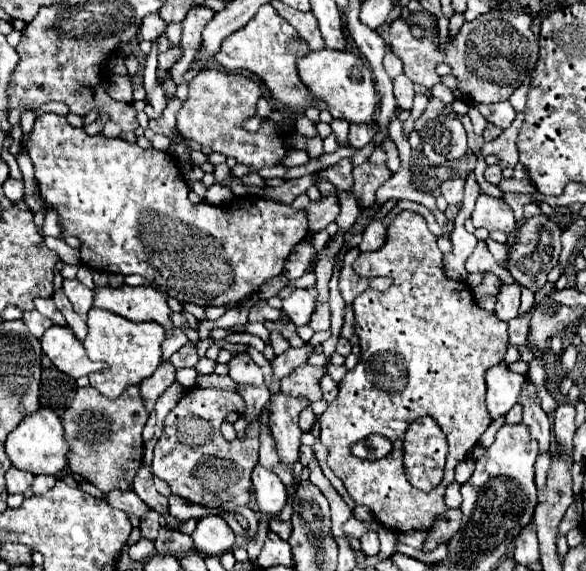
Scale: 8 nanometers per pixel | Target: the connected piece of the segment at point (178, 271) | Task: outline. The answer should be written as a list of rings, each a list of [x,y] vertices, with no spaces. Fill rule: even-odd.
[[[43,113],[41,117],[35,119],[33,131],[29,133],[29,137],[21,139],[33,167],[35,167],[35,181],[39,187],[39,195],[45,201],[45,205],[49,209],[55,209],[59,215],[59,223],[63,227],[61,237],[77,237],[81,241],[81,261],[85,267],[93,269],[93,271],[105,271],[105,273],[121,273],[121,275],[141,275],[145,277],[149,283],[155,283],[157,287],[161,287],[169,297],[181,301],[181,303],[195,303],[195,305],[235,305],[239,299],[243,299],[243,295],[249,293],[257,293],[261,283],[269,277],[275,277],[279,273],[283,273],[285,269],[285,261],[291,253],[291,249],[301,243],[307,237],[307,217],[303,211],[297,211],[289,205],[277,203],[277,201],[267,201],[267,199],[259,199],[259,197],[243,197],[239,201],[233,201],[229,205],[217,207],[217,205],[209,205],[209,203],[191,203],[189,201],[189,191],[185,187],[185,181],[181,175],[177,175],[177,161],[171,159],[169,153],[165,151],[157,151],[157,149],[141,149],[137,143],[129,143],[121,137],[103,137],[103,135],[87,135],[85,129],[79,127],[71,127],[67,123],[65,117],[59,117],[55,113]]]

